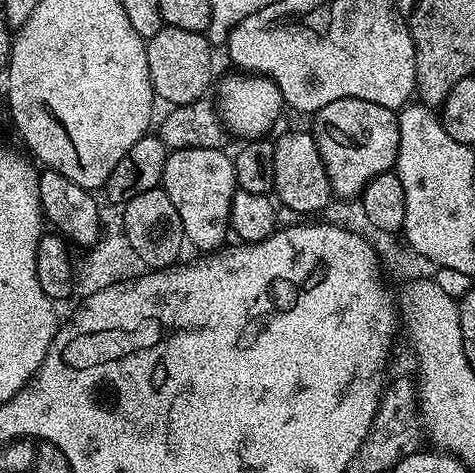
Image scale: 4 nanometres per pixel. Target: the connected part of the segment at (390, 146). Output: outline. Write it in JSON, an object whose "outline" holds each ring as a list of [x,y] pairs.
{"outline":[[[344,98],[317,111],[312,122],[313,139],[317,141],[323,164],[327,168],[329,183],[338,199],[356,199],[372,178],[388,174],[396,167],[399,128],[394,111],[367,100]]]}

